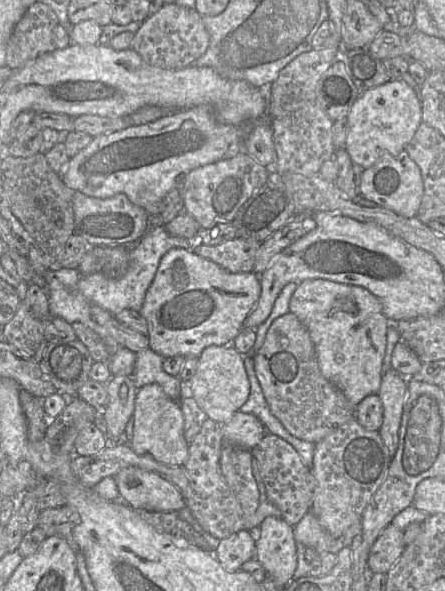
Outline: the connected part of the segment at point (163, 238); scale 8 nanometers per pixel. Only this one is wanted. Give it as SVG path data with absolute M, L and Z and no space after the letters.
M151 224L143 237L130 247L130 265L120 278L110 278L102 273L84 274L77 268L49 270L45 278L48 282L49 309L52 317L60 317L72 324L79 321L96 332L108 346L111 357L108 367L113 376L130 376L136 361L136 352L120 345L91 315L91 304L96 304L112 315L129 308L137 312L142 308L146 291L151 285L163 255L171 248L191 249L193 240L171 236L164 225Z

